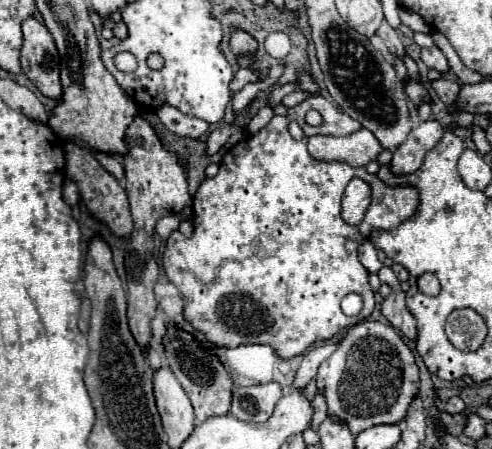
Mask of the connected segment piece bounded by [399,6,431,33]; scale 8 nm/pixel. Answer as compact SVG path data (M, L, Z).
M401 6L399 9L402 24L408 26L414 32L430 33L431 28L425 24L421 16L411 10L403 9Z

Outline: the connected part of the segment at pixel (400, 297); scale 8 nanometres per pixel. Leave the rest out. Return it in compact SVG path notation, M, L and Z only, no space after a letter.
M383 266L379 272L379 278L381 282L389 284L391 286L391 294L385 298L383 302L383 316L393 324L395 330L399 330L403 336L407 336L409 340L417 340L417 326L415 326L415 318L411 316L411 312L407 310L407 304L405 304L405 292L401 290L401 284L397 280L397 276L393 274L391 268Z

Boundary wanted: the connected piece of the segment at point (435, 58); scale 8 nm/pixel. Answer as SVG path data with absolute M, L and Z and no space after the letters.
M433 46L433 48L423 48L423 50L421 50L421 60L425 62L427 68L435 68L435 70L441 72L441 74L445 74L445 72L449 70L447 58L443 56L443 52L441 52L437 46Z

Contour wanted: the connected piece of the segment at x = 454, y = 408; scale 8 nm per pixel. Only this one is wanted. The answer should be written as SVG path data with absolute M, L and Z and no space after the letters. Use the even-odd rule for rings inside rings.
M435 396L435 405L440 411L446 411L450 414L459 414L466 408L464 401L459 397L453 397L447 402L439 401L439 398Z

